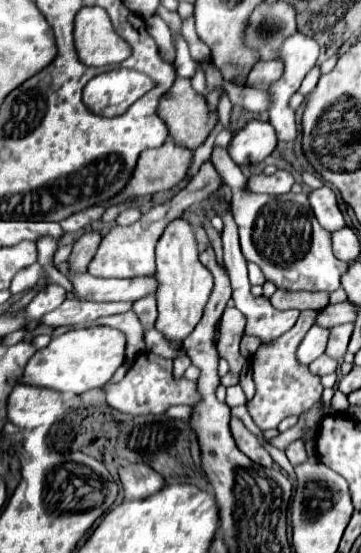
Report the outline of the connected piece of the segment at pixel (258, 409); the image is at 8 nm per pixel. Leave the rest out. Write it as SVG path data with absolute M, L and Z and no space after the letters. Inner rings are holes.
M301 311L299 321L291 329L291 333L285 333L283 337L279 337L279 341L275 341L275 345L271 345L271 349L257 349L257 353L251 357L257 393L247 403L247 409L249 409L249 415L253 417L255 425L261 431L277 429L277 425L289 415L301 417L321 399L323 387L321 387L319 377L315 377L307 367L303 367L295 361L295 349L301 343L301 339L305 337L305 333L309 331L309 327L313 325L315 313L317 311Z

